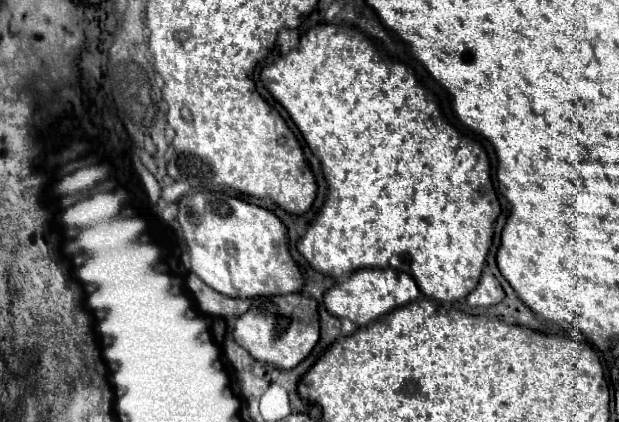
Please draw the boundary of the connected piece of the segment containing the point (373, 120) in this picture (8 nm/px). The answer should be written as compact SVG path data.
M318 24L312 30L308 30L300 44L296 48L292 48L288 54L280 56L272 64L266 66L262 70L262 80L266 84L266 88L270 90L270 94L288 110L290 118L294 120L294 124L298 126L298 130L302 132L306 144L310 146L310 150L320 158L322 162L322 170L328 182L328 190L330 196L326 198L322 212L318 214L318 218L314 220L314 224L306 230L306 234L300 238L298 242L298 250L300 254L322 274L328 274L332 278L340 278L340 276L348 276L354 270L360 268L400 268L402 272L408 272L414 276L414 280L418 282L418 288L426 294L432 296L440 302L454 302L458 298L464 298L468 292L472 292L472 288L476 286L476 282L480 280L486 256L488 256L488 248L492 242L492 226L494 220L500 216L500 202L496 198L492 180L490 180L490 162L488 162L488 154L482 148L482 144L466 134L462 134L458 128L454 128L446 116L440 110L440 96L438 96L438 88L428 86L434 84L434 80L428 78L428 72L424 72L424 86L428 90L432 90L436 94L438 100L434 100L426 88L422 88L416 80L414 70L420 70L422 66L414 60L414 66L406 66L402 62L395 62L386 56L382 56L377 50L373 41L362 34L360 30L354 30L350 26L336 26L336 24Z

